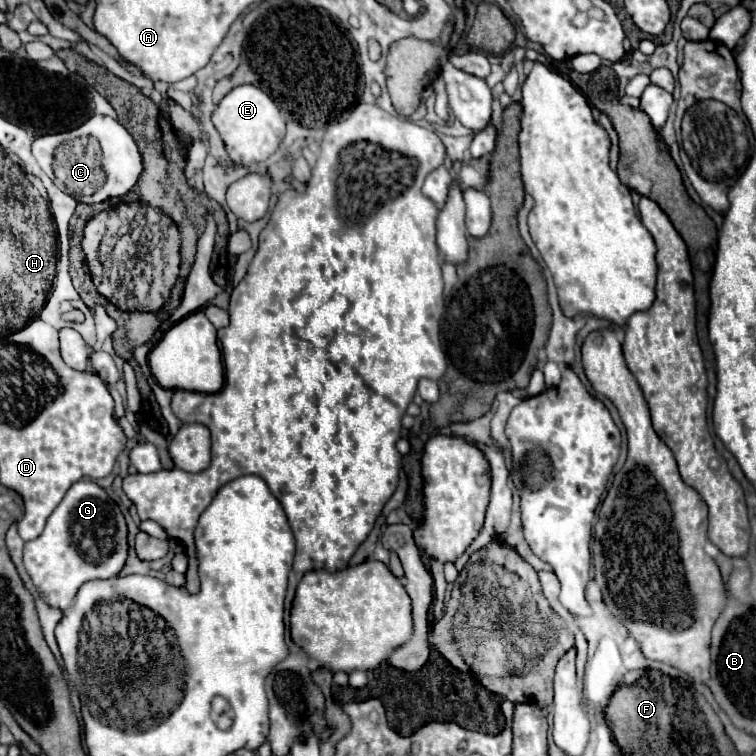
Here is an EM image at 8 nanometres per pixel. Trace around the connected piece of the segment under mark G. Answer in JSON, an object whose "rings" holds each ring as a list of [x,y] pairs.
{"rings":[[[77,480],[53,514],[39,538],[25,542],[25,568],[47,604],[69,608],[77,590],[97,578],[113,578],[127,558],[127,524],[119,506],[93,480]]]}

